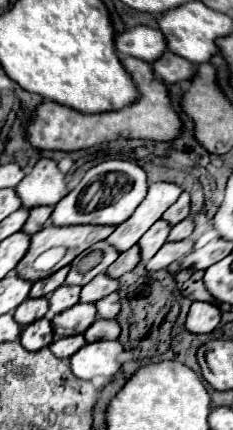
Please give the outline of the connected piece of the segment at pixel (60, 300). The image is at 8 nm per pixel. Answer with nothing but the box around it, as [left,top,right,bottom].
[45,286,81,320]

